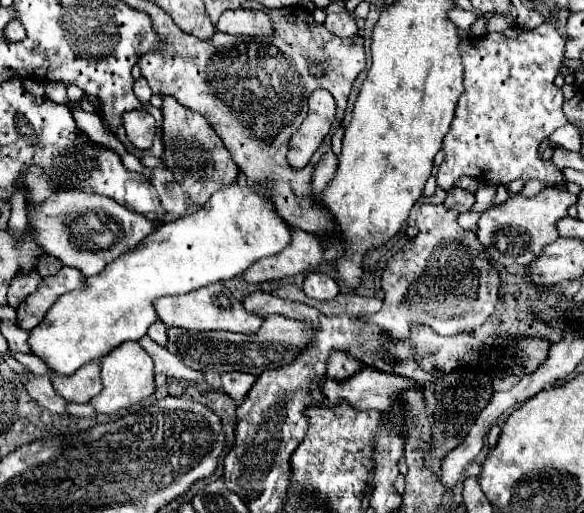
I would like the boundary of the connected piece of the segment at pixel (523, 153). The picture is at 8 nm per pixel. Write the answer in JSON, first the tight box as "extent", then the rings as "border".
{"extent":[437,22,567,188],"border":[[[543,22],[535,30],[511,28],[503,34],[485,34],[473,36],[459,44],[461,60],[463,60],[463,94],[457,102],[455,120],[451,124],[449,134],[443,138],[445,160],[437,172],[437,186],[451,188],[461,176],[471,176],[495,186],[509,184],[513,180],[541,180],[553,186],[567,186],[561,182],[561,172],[551,164],[551,160],[543,160],[539,154],[539,144],[553,134],[557,128],[567,124],[563,114],[563,92],[553,84],[559,68],[563,66],[565,38],[559,36],[557,28],[551,22]]]}

